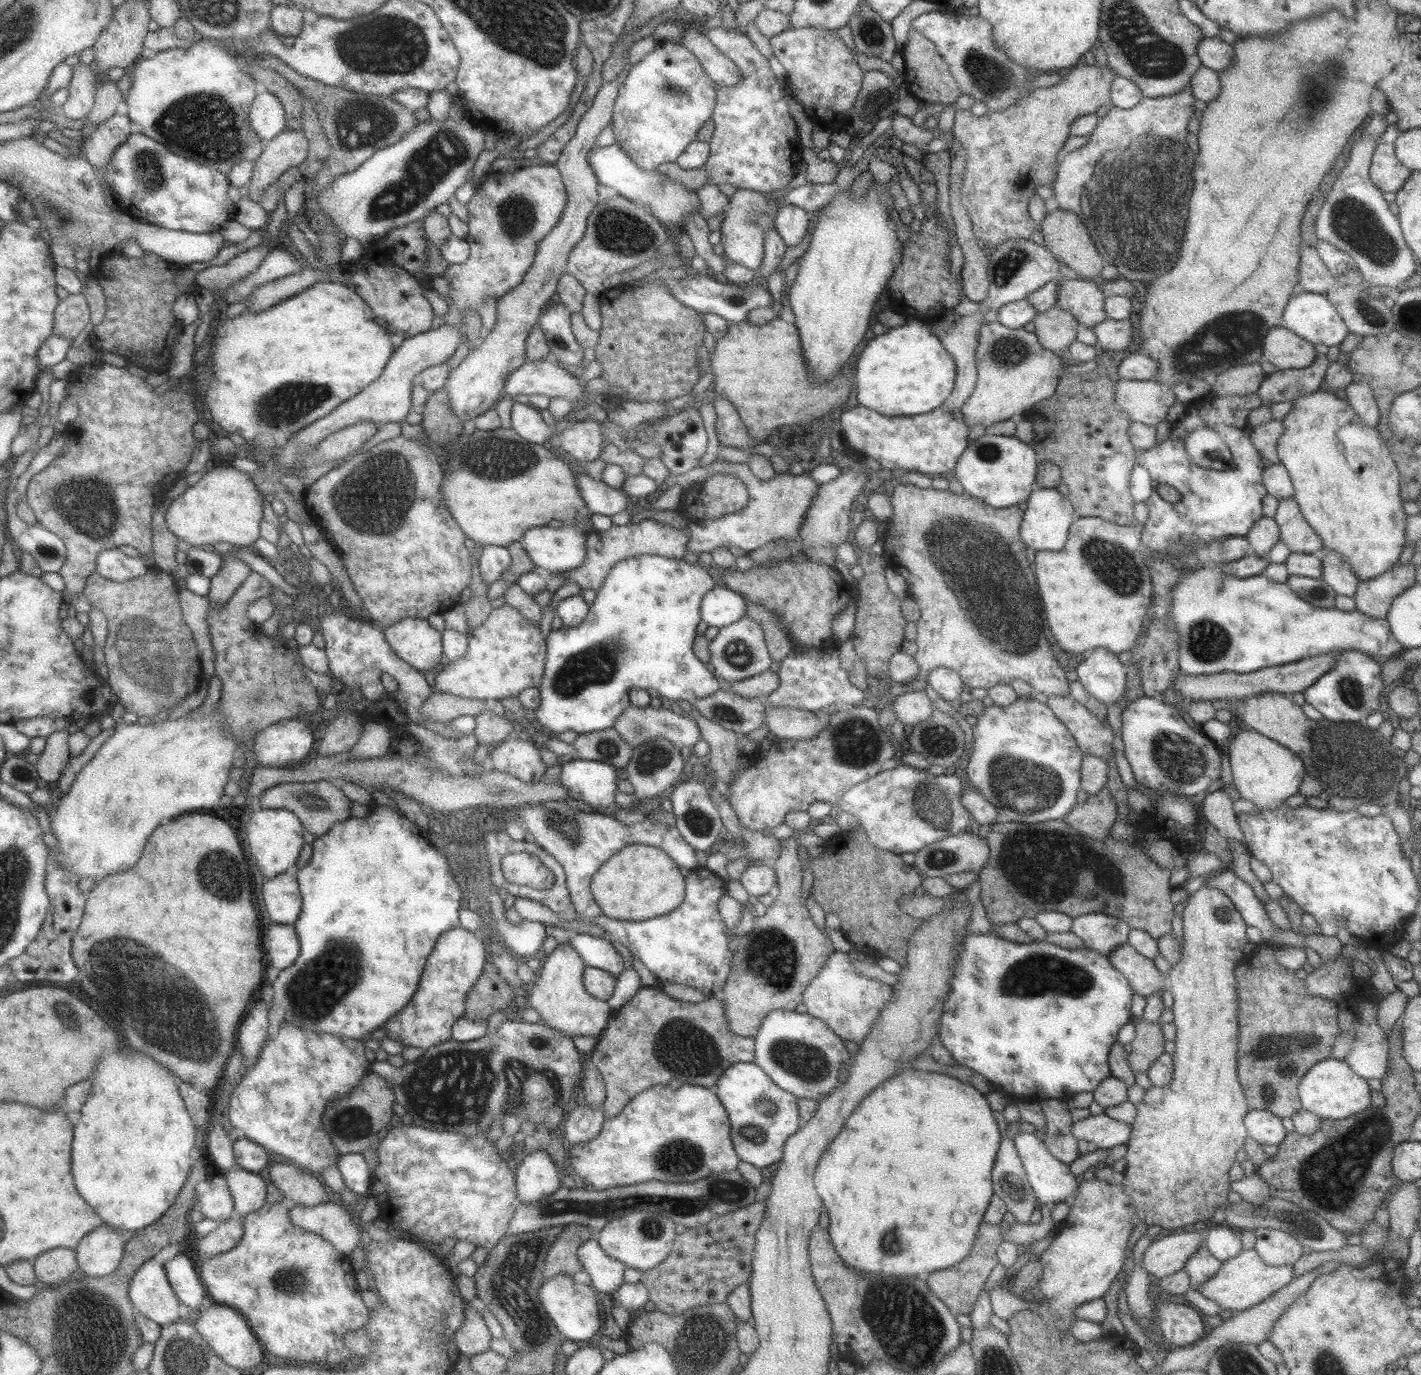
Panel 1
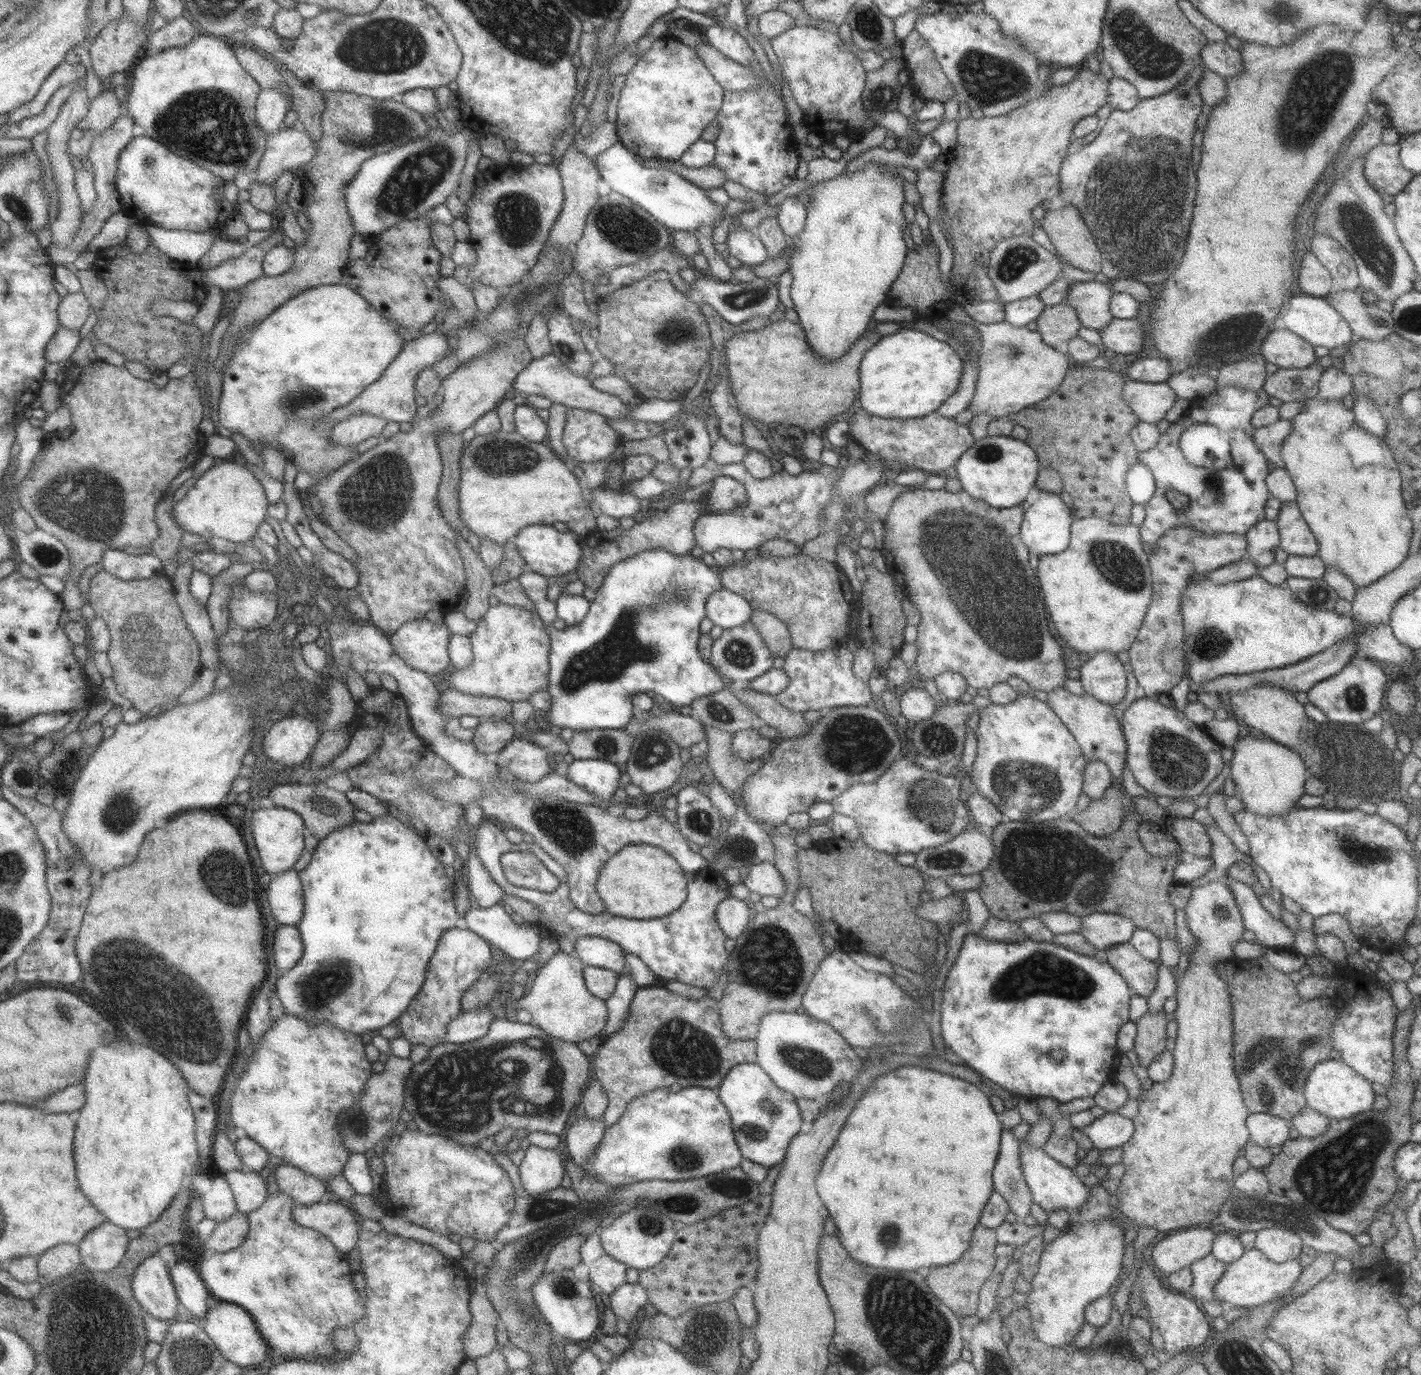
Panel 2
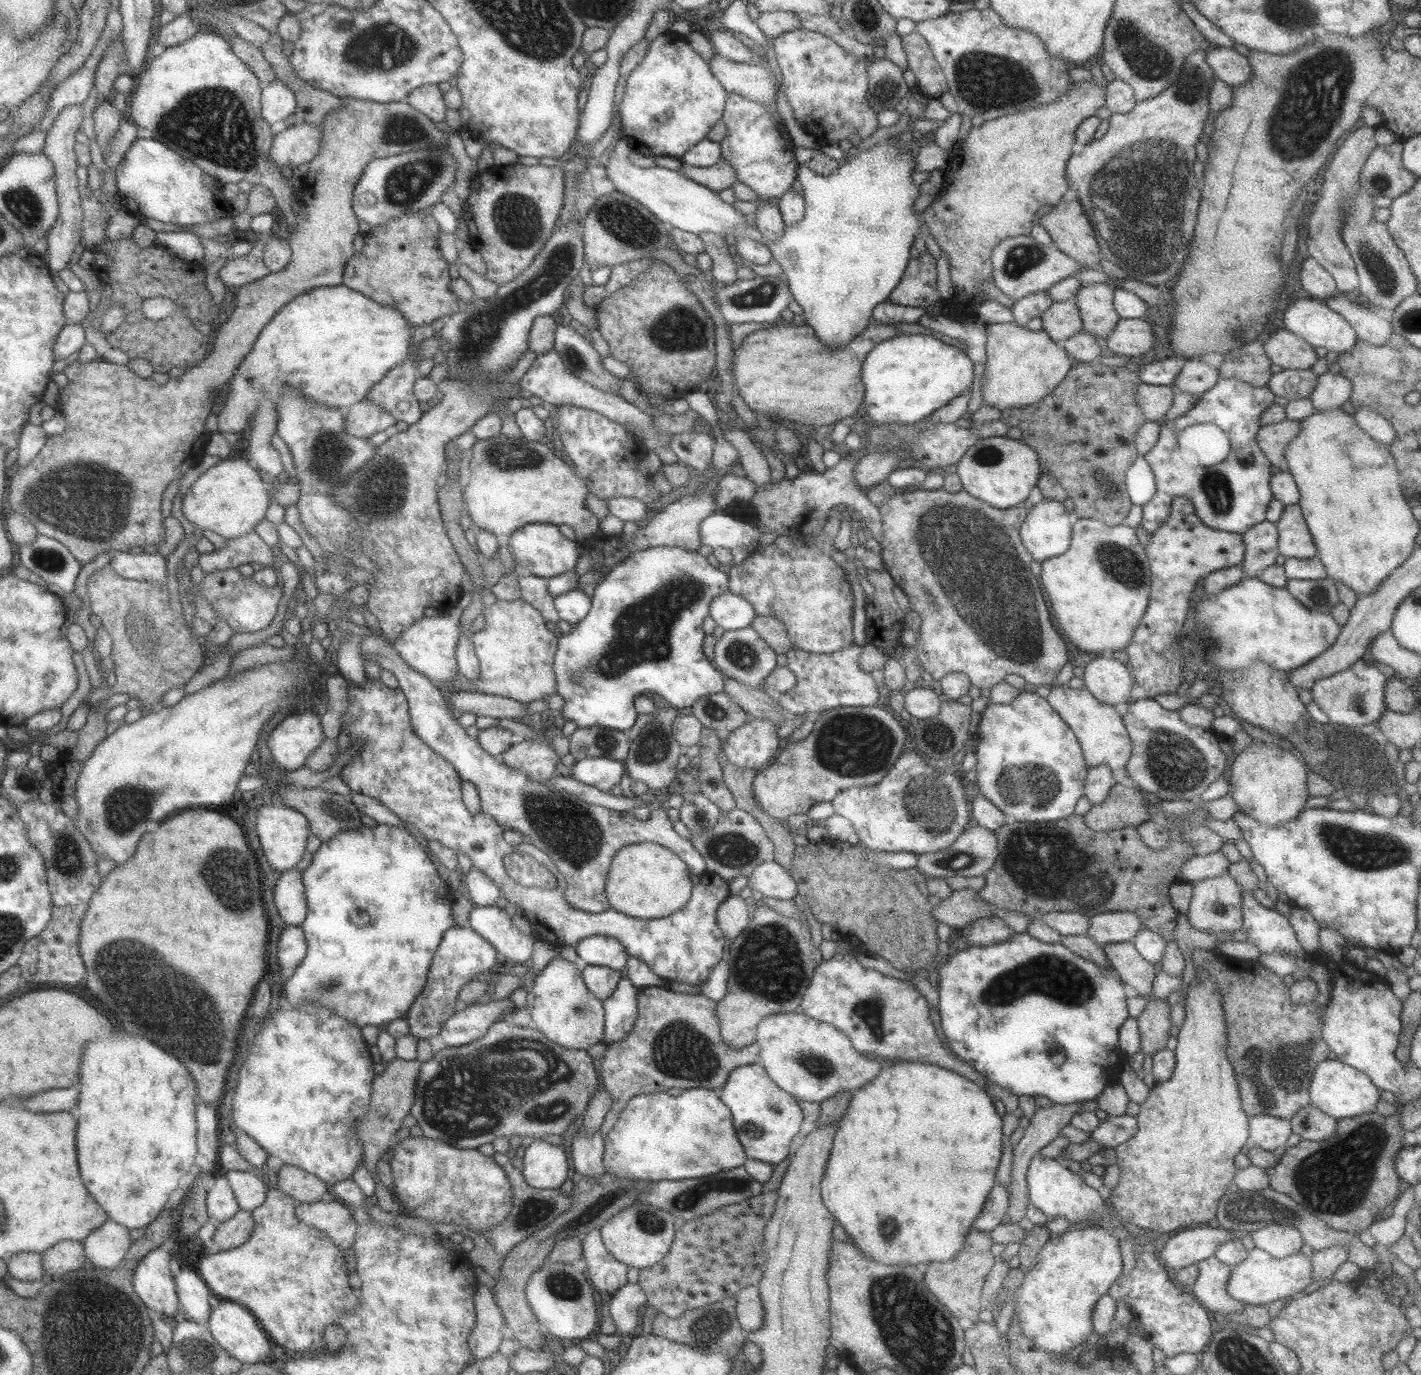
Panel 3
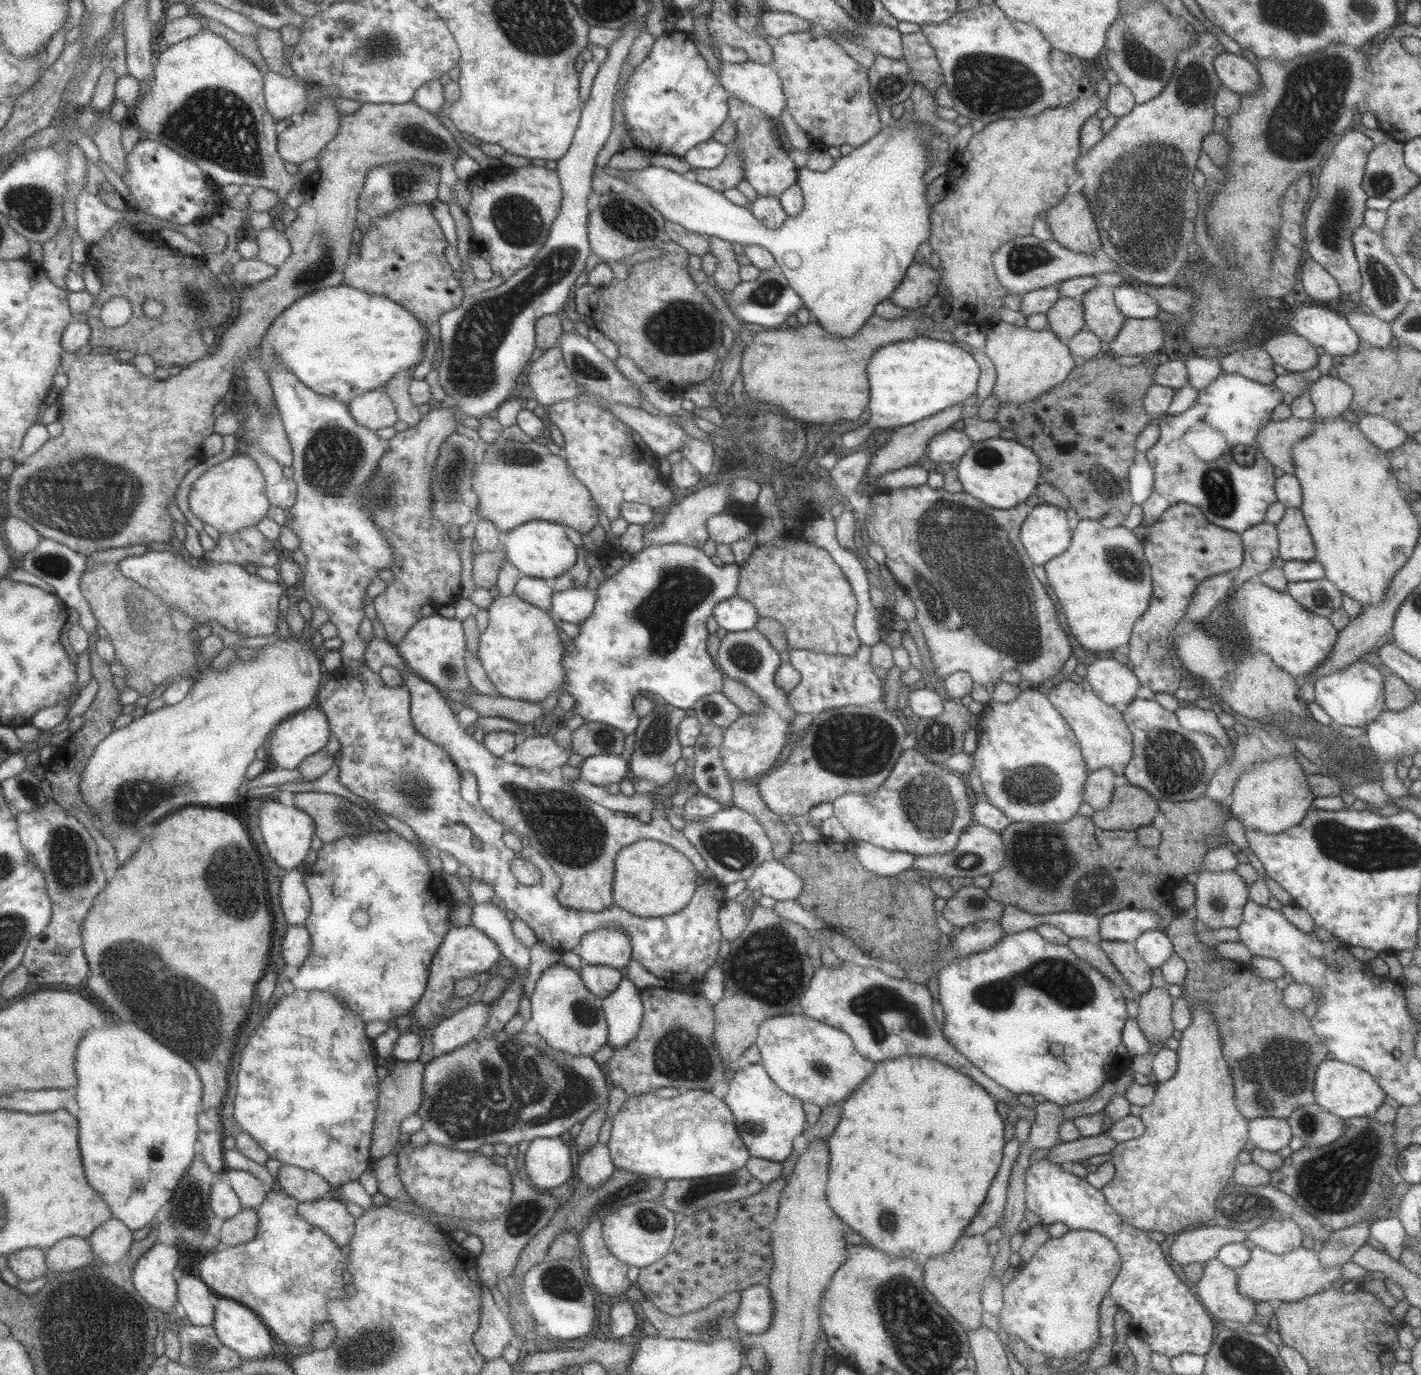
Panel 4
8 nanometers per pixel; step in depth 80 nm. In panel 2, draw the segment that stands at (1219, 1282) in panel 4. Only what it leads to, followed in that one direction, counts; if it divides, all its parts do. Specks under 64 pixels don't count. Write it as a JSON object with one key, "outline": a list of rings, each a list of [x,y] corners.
{"outline":[[[1212,1253],[1204,1255],[1200,1260],[1195,1260],[1189,1266],[1193,1274],[1193,1283],[1189,1290],[1189,1296],[1194,1299],[1201,1299],[1204,1302],[1222,1304],[1213,1295],[1213,1286],[1223,1276],[1227,1264],[1218,1260]]]}

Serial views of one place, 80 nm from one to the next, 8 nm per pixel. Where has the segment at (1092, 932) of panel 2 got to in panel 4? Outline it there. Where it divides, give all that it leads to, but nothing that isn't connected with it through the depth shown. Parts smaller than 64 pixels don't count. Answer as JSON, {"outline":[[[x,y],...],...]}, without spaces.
{"outline":[[[1148,908],[1146,910],[1117,910],[1116,912],[1105,914],[1100,918],[1099,934],[1096,934],[1096,940],[1116,940],[1134,944],[1138,936],[1146,932],[1148,929],[1159,930],[1160,923],[1161,916],[1159,916],[1154,910],[1149,910]]]}

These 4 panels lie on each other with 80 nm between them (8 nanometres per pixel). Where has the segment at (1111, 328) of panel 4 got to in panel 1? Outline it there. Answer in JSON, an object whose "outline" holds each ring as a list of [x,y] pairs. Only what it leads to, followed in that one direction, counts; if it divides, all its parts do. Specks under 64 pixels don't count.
{"outline":[[[1062,277],[1057,280],[1060,285],[1055,304],[1071,312],[1079,323],[1092,328],[1107,318],[1104,310],[1106,296],[1098,286],[1098,280]]]}

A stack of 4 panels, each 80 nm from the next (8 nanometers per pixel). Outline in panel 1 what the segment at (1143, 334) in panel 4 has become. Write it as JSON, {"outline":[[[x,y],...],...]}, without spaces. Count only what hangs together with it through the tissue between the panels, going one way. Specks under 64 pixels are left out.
{"outline":[[[1104,319],[1091,328],[1104,351],[1129,351],[1132,343],[1132,323],[1130,319]]]}

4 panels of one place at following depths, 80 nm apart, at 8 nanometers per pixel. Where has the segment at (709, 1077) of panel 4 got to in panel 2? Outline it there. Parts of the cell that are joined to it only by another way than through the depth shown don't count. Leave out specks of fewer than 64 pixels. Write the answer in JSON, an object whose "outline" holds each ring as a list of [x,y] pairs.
{"outline":[[[639,987],[632,999],[620,1030],[602,1040],[598,1051],[591,1056],[592,1074],[601,1082],[609,1103],[603,1114],[606,1126],[620,1120],[631,1101],[657,1088],[669,1088],[672,1084],[682,1087],[703,1086],[718,1090],[728,1071],[742,1063],[757,1062],[757,1044],[752,1039],[731,1039],[722,1028],[720,1003],[710,996],[694,1000],[676,995],[660,987]]]}

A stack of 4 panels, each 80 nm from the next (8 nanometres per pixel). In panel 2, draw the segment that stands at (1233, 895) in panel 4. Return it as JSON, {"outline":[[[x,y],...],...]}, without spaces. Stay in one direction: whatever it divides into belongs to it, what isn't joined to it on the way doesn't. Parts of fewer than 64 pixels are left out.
{"outline":[[[1224,880],[1194,887],[1184,909],[1188,930],[1199,943],[1191,953],[1188,970],[1180,976],[1176,974],[1175,1020],[1178,1031],[1172,1052],[1173,1073],[1168,1080],[1154,1083],[1137,1098],[1139,1111],[1132,1119],[1135,1131],[1132,1138],[1121,1146],[1126,1173],[1116,1192],[1116,1206],[1124,1216],[1134,1220],[1139,1227],[1153,1227],[1158,1232],[1186,1229],[1194,1224],[1210,1223],[1218,1217],[1235,1187],[1234,1160],[1251,1139],[1246,1124],[1250,1112],[1243,1099],[1233,1057],[1231,994],[1226,980],[1216,972],[1216,962],[1236,958],[1235,944],[1242,940],[1246,928],[1237,901]]]}

